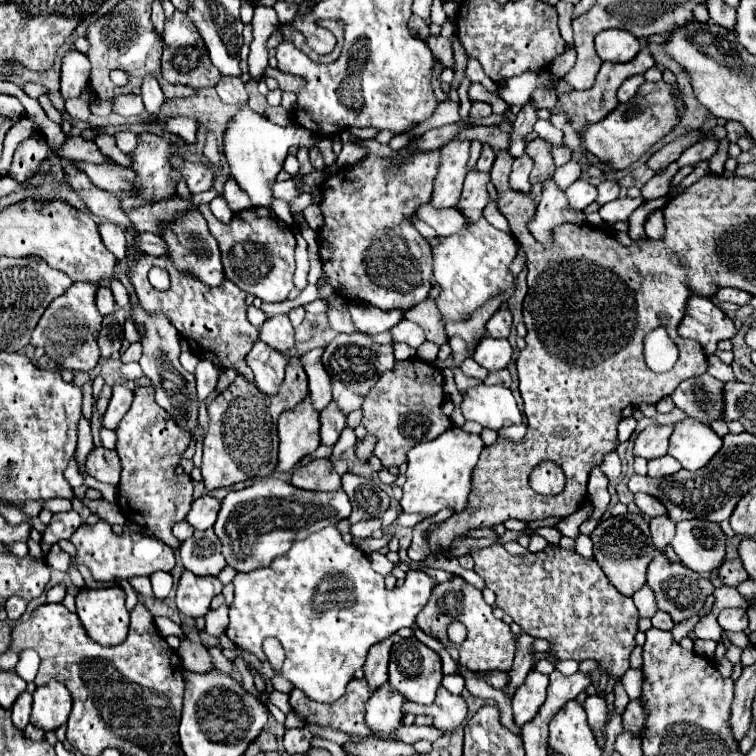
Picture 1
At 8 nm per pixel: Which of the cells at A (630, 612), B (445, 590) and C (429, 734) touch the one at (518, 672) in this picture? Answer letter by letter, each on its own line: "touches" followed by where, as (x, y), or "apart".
A: touches (529, 634)
B: touches (514, 653)
C: apart

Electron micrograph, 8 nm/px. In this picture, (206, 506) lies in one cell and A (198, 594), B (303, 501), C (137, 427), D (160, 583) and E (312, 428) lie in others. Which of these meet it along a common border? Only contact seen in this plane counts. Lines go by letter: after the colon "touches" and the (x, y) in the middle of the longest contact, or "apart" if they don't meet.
A: apart
B: touches (217, 515)
C: touches (188, 510)
D: apart
E: apart

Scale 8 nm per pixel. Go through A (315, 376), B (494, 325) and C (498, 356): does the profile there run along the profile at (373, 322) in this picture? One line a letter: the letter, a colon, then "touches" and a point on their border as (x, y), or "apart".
A: apart
B: apart
C: apart

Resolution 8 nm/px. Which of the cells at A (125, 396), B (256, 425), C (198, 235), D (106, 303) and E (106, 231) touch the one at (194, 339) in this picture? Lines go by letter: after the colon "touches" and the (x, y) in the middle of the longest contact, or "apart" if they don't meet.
A: apart
B: touches (245, 378)
C: touches (192, 274)
D: apart
E: touches (126, 241)

